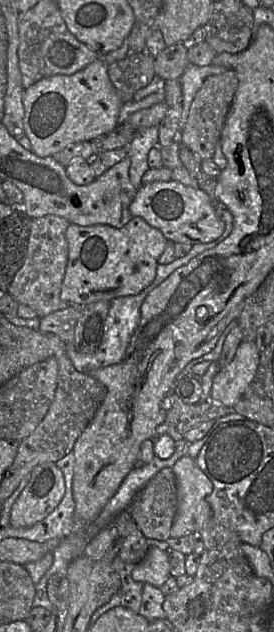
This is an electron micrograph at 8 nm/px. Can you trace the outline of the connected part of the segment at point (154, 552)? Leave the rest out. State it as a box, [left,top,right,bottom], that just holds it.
[132,546,171,588]

